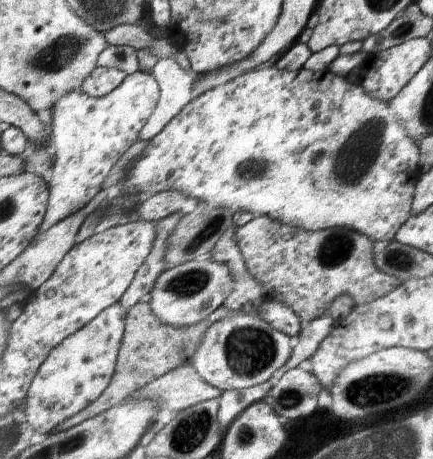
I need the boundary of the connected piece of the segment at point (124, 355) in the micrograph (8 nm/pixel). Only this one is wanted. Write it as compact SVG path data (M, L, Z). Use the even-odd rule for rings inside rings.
M148 300L137 302L135 306L131 306L126 310L126 326L116 359L116 368L109 380L109 385L106 385L103 393L93 403L61 422L51 433L75 427L86 419L103 414L110 407L131 399L135 393L154 379L160 378L176 367L190 363L193 354L196 353L201 342L204 341L204 335L207 333L208 327L220 319L233 317L237 313L243 312L223 306L213 314L209 314L204 321L199 322L197 325L177 327L161 323L152 311Z

